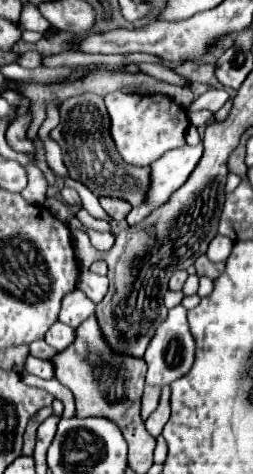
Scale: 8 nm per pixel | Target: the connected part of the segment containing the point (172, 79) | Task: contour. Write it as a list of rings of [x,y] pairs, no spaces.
[[[139,63],[137,66],[139,67],[140,72],[152,76],[157,80],[181,87],[186,87],[189,85],[189,82],[184,77],[175,73],[173,69],[165,66],[151,63]]]

